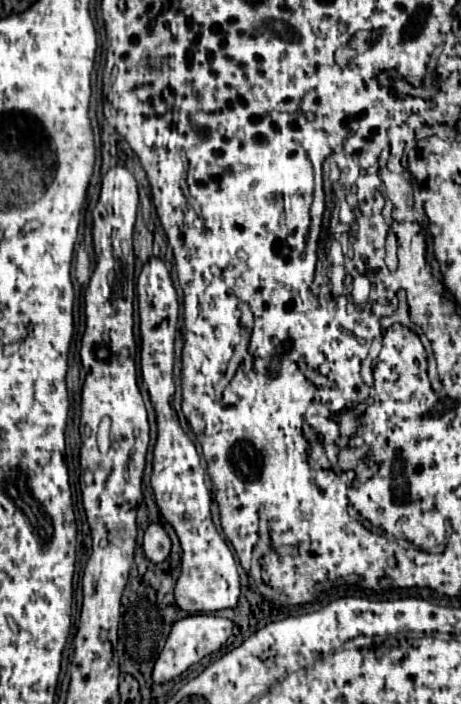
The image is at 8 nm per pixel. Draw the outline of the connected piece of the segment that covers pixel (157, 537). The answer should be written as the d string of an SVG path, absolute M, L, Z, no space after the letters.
M151 524L145 530L143 548L145 548L145 554L147 554L147 558L151 562L163 562L169 556L169 552L171 552L171 540L169 540L167 532L163 530L163 526Z

